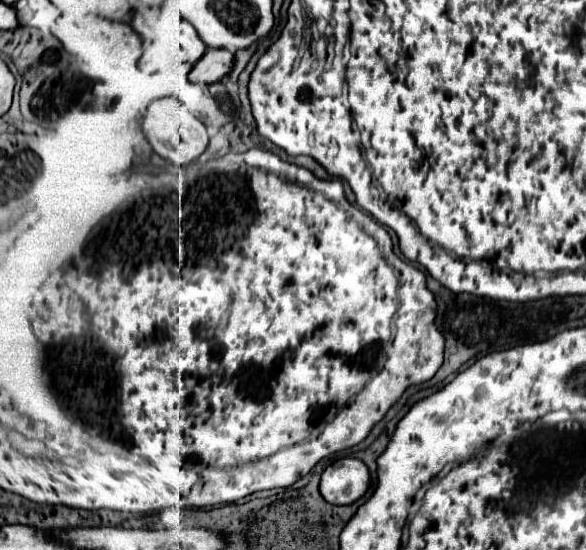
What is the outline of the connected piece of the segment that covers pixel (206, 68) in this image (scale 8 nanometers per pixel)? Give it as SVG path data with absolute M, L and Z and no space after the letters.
M207 48L207 54L199 60L199 64L193 66L189 72L191 82L217 82L221 76L225 76L233 66L233 52L229 50L211 50Z

